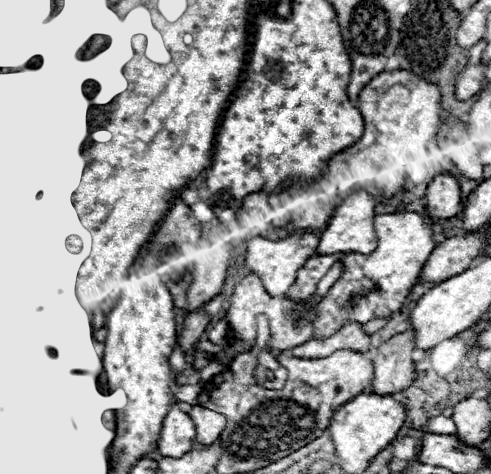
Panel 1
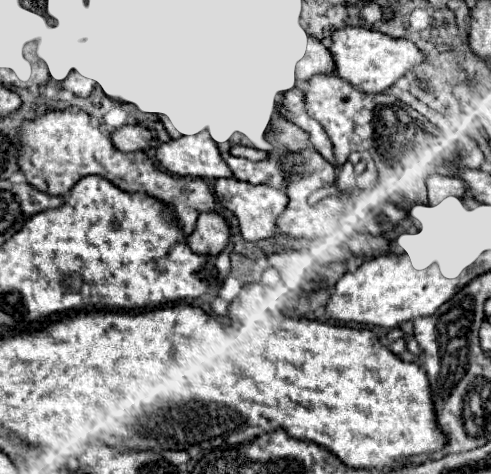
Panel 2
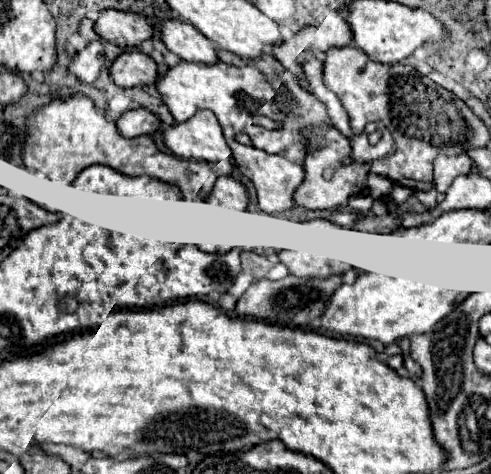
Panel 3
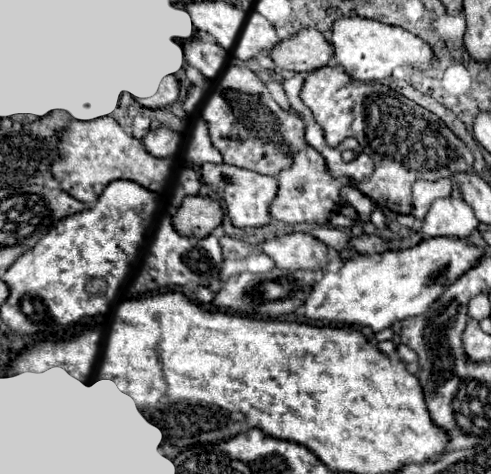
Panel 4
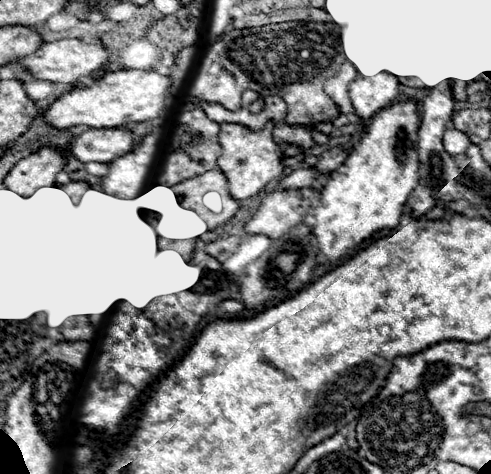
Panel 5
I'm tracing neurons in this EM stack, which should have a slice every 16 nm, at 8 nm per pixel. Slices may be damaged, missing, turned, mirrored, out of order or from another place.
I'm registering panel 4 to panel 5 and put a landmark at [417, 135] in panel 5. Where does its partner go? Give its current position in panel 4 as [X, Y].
[454, 277]

